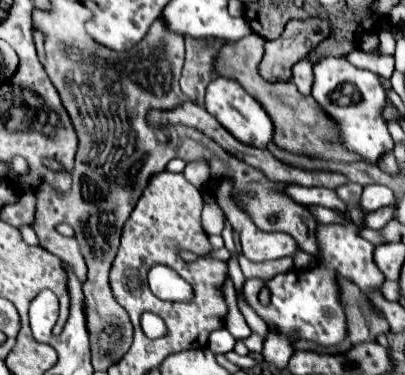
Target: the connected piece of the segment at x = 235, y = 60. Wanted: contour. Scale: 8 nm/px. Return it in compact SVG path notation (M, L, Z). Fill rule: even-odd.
M249 34L249 54L233 54L233 48L221 48L219 56L213 62L213 68L219 76L237 80L245 92L249 92L269 114L273 126L275 126L275 138L273 142L287 152L309 156L309 158L321 158L321 160L335 160L335 162L355 162L359 156L353 156L351 152L345 152L341 144L337 144L337 130L333 128L333 122L325 118L325 112L317 108L317 102L313 96L301 96L297 88L291 82L279 82L269 84L261 80L257 74L257 64L263 56L263 44L265 40L257 34ZM249 62L249 64L243 64Z

